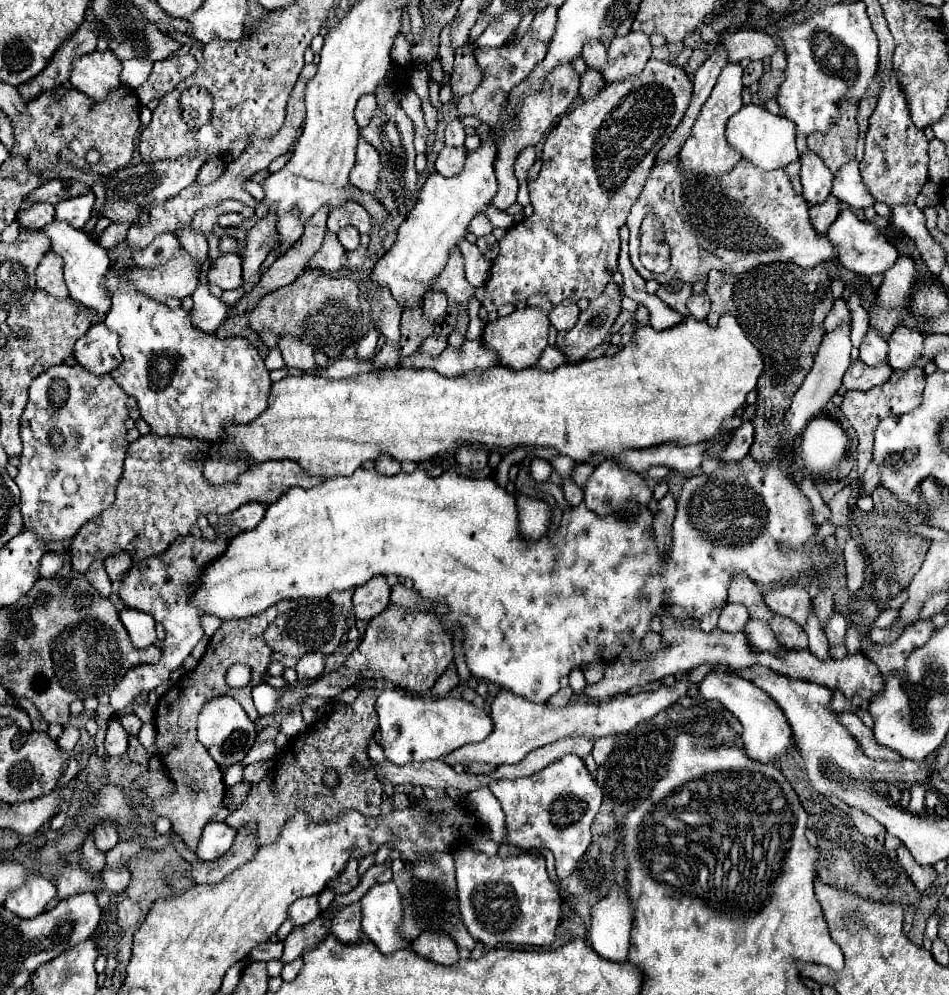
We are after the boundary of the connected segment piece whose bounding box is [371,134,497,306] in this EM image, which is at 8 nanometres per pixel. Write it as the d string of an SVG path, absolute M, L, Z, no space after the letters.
M489 134L489 138L485 138L481 142L477 152L467 154L467 162L465 162L463 170L457 176L447 178L441 176L438 172L434 172L429 176L429 180L425 182L415 208L409 212L407 220L399 226L397 240L395 240L393 248L375 264L373 274L371 274L371 278L377 280L377 284L387 286L391 290L393 298L401 306L419 304L419 300L425 296L425 292L431 290L431 280L435 280L441 274L451 248L455 248L457 242L465 238L467 226L473 220L473 216L479 212L481 206L485 206L485 204L489 204L493 200L493 196L497 192L497 180L495 180L495 172L493 172L495 154L497 154L497 134Z

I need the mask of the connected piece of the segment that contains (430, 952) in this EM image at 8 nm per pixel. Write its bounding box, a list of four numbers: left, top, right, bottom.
[411,932,459,966]

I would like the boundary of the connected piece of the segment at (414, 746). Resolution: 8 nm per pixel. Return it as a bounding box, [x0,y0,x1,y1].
[377,690,493,766]

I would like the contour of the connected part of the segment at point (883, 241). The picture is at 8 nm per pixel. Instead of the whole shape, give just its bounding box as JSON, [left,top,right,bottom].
[827,210,899,278]

